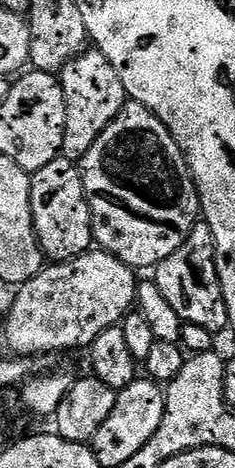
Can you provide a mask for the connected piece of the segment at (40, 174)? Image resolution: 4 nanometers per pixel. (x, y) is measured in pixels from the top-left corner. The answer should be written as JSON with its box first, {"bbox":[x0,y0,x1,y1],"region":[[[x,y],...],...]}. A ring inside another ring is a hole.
{"bbox":[31,155,92,262],"region":[[[61,155],[33,174],[31,210],[39,245],[52,262],[70,261],[92,248],[91,212],[83,186],[83,174],[76,162]]]}

